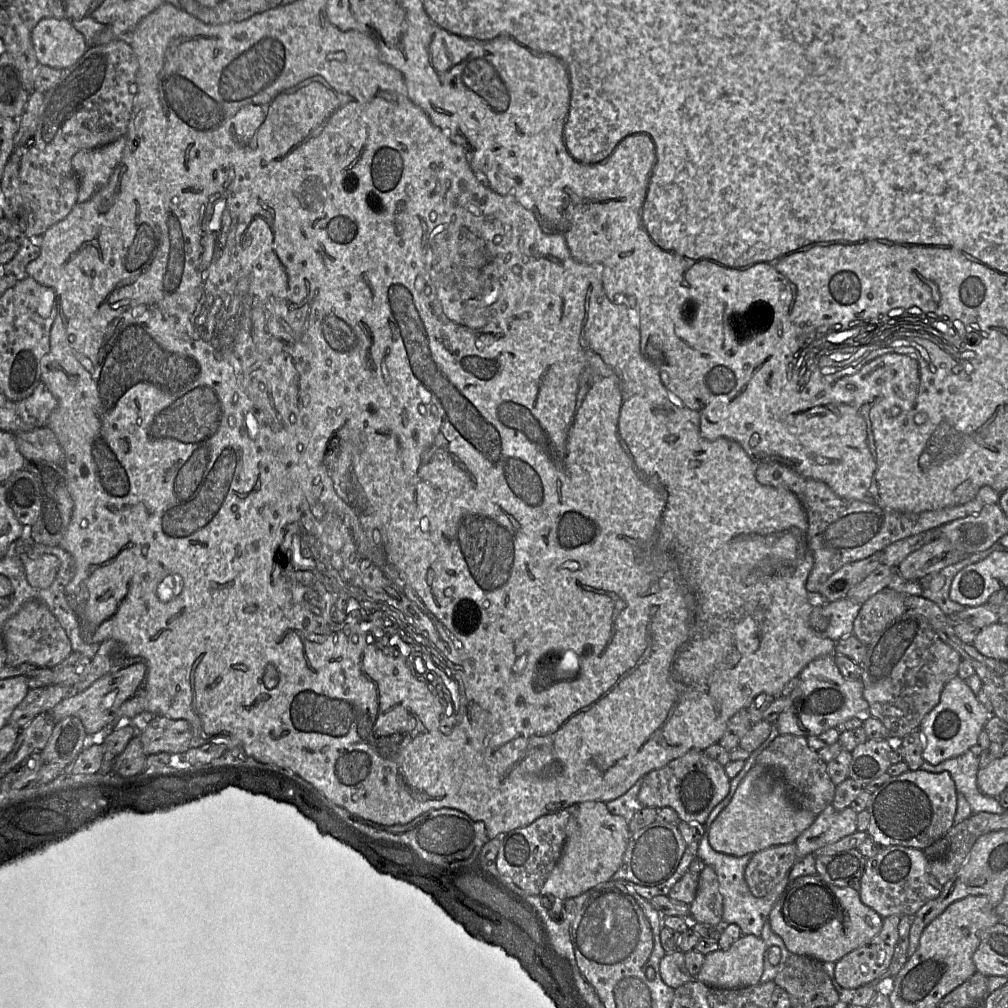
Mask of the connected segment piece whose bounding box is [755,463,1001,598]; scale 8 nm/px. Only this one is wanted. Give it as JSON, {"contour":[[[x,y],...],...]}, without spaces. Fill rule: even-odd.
{"contour":[[[759,463],[755,476],[764,486],[791,491],[801,502],[808,520],[806,540],[814,557],[814,566],[808,576],[806,589],[817,598],[821,585],[844,565],[870,557],[896,541],[978,513],[986,505],[999,503],[1001,496],[1000,492],[990,486],[982,486],[976,497],[965,504],[920,513],[899,512],[842,498],[826,483],[805,478],[779,463]]]}

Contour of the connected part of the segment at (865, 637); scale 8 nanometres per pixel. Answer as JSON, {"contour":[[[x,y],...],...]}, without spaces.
{"contour":[[[886,588],[869,598],[854,621],[853,635],[869,645],[888,624],[907,611],[905,595]]]}

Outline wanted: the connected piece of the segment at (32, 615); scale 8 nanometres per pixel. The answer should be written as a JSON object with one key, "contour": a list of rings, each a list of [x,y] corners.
{"contour":[[[37,600],[25,602],[21,609],[3,624],[1,631],[6,649],[5,663],[9,666],[31,663],[37,668],[53,668],[72,653],[65,629],[48,607]]]}

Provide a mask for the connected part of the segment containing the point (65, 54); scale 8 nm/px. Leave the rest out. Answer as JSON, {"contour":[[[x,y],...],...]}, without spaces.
{"contour":[[[44,18],[31,33],[36,58],[41,65],[65,70],[86,52],[84,36],[68,18]]]}

